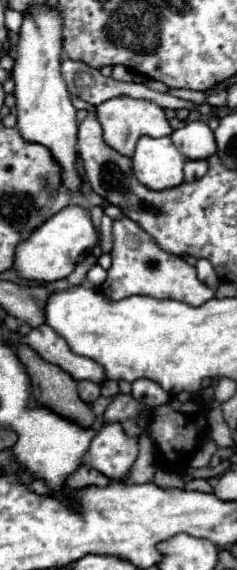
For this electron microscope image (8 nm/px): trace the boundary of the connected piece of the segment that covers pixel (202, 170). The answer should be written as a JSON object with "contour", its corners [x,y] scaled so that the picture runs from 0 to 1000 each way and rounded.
{"contour":[[[789,282],[781,286],[781,318],[789,321],[814,321],[814,318],[848,314],[865,304],[873,304],[873,282],[840,282],[840,286]]]}

